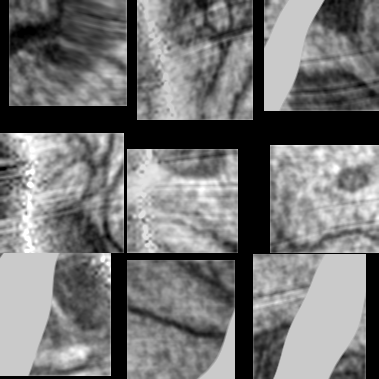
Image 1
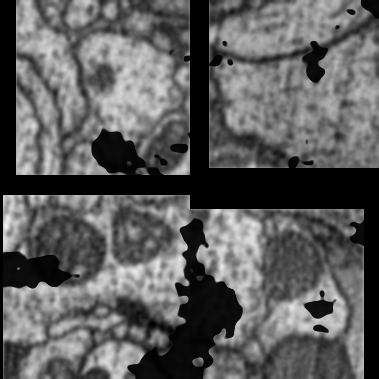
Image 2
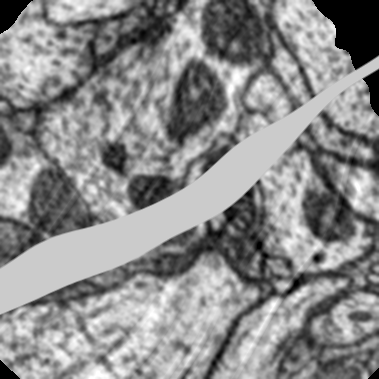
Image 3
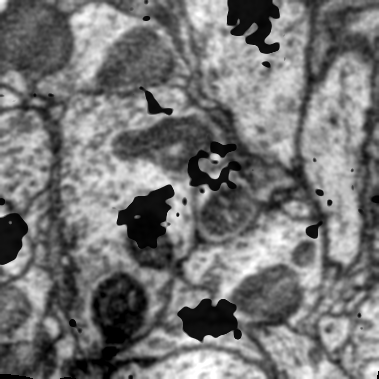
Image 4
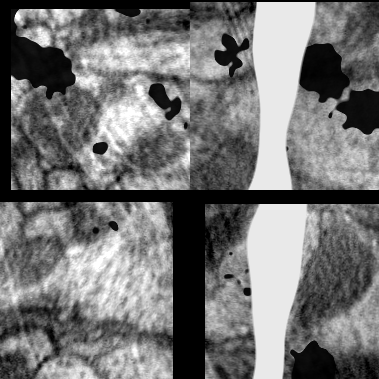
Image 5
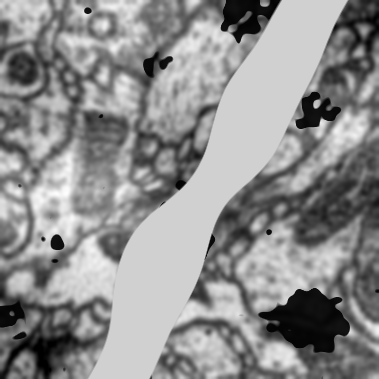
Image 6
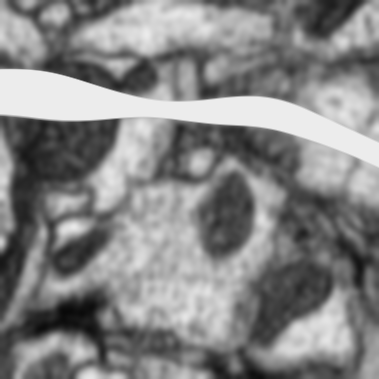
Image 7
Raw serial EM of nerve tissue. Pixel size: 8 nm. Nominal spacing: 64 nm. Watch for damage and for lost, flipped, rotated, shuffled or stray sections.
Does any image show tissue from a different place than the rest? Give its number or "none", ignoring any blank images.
6

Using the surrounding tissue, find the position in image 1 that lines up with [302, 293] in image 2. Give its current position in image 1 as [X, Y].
[325, 27]

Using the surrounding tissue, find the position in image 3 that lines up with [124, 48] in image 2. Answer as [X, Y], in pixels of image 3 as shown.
[342, 257]

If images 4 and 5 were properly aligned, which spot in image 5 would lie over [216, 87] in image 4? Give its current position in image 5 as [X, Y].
[307, 174]

